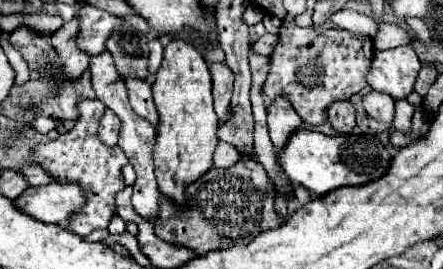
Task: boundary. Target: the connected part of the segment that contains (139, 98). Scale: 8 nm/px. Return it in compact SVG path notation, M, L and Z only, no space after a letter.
M121 75L121 79L125 81L129 103L131 103L133 111L137 115L149 119L149 123L155 127L157 125L157 109L153 103L151 85L145 79L133 79L133 75Z

